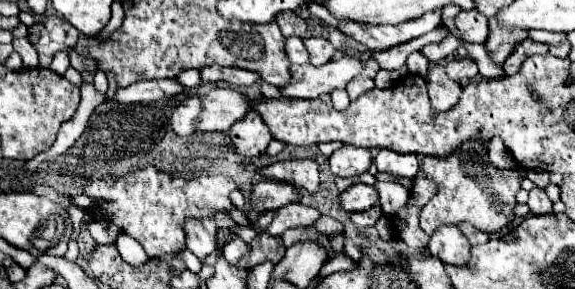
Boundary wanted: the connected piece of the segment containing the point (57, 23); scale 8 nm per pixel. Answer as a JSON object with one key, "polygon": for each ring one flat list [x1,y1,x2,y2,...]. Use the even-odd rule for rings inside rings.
{"polygon":[[60,17,36,19,32,27,28,27,28,39,38,51,38,59,42,67,50,67,54,53,72,49,78,41,78,29,74,29,68,21]]}

